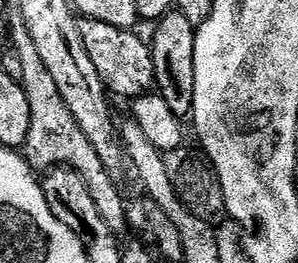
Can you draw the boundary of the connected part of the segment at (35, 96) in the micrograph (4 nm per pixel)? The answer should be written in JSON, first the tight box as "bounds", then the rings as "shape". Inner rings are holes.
{"bounds":[21,83,127,235],"shape":[[[50,83],[44,85],[26,86],[29,101],[29,139],[21,152],[27,158],[32,169],[46,171],[49,169],[72,169],[85,179],[89,191],[93,195],[93,203],[97,203],[97,211],[109,223],[116,234],[123,235],[127,229],[127,209],[123,206],[123,197],[117,186],[111,182],[107,169],[103,166],[100,150],[94,149],[89,139],[81,131],[77,119],[69,111],[65,99],[57,91],[57,87]]]}

